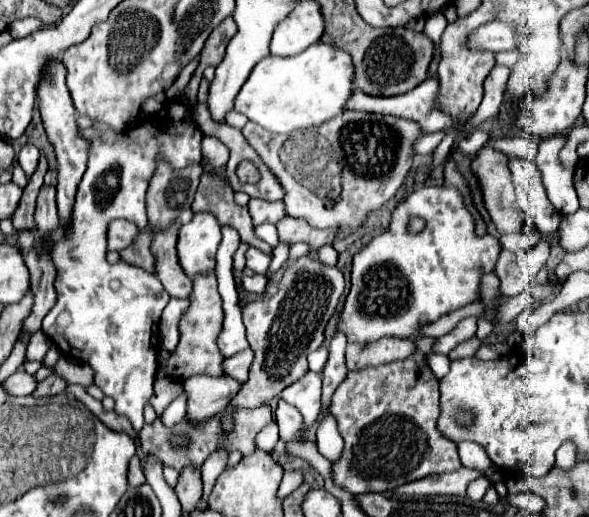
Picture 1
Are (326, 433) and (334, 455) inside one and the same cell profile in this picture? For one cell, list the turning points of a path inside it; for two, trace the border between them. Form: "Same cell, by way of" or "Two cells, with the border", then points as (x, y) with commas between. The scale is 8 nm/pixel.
Same cell, by way of (332, 444)

